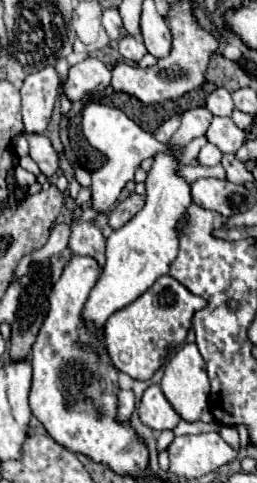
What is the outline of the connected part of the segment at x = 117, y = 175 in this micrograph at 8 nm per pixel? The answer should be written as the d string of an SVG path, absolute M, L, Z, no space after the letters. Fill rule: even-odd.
M86 105L82 109L82 127L84 127L84 137L90 141L92 147L102 151L108 157L108 163L100 167L98 171L92 173L92 209L96 209L100 215L108 213L122 189L126 187L126 181L134 179L134 171L140 167L140 163L148 157L154 157L156 153L170 153L172 159L180 161L180 151L172 149L166 143L156 141L150 133L140 129L132 119L124 115L124 111L116 107L100 107L100 105Z

